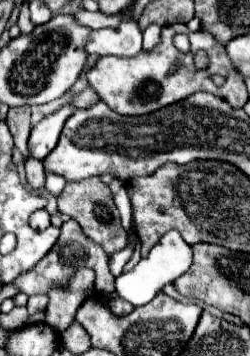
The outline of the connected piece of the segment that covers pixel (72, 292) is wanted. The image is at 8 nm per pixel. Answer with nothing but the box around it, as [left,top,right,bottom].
[46,270,94,332]

